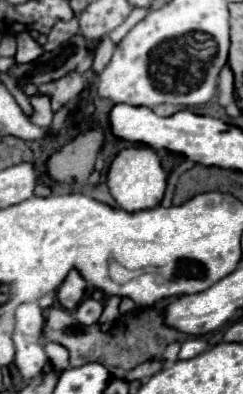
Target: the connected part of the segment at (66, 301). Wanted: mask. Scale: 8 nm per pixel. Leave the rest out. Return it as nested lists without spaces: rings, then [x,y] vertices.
[[[72,270],[66,276],[66,280],[60,286],[60,290],[58,290],[58,302],[60,302],[60,306],[64,310],[76,310],[78,304],[84,300],[86,290],[88,290],[86,280],[76,270]]]

